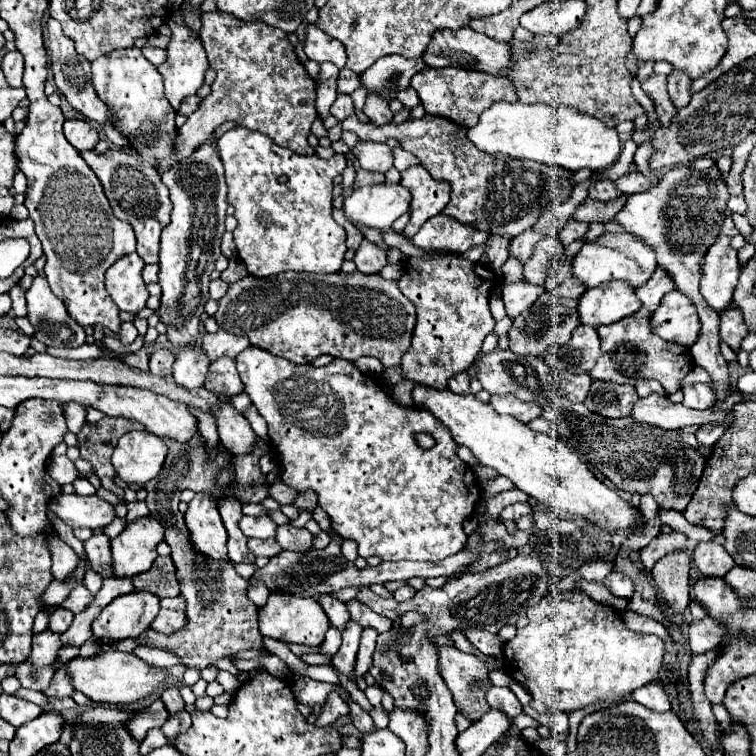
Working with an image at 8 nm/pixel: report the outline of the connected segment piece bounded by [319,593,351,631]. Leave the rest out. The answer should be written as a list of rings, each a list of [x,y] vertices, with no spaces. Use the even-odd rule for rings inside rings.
[[[327,593],[327,595],[321,595],[321,597],[319,597],[319,603],[321,603],[321,607],[325,609],[325,613],[327,613],[327,617],[329,617],[331,625],[333,625],[335,629],[343,631],[343,629],[345,629],[345,625],[347,625],[347,621],[351,621],[351,617],[349,617],[349,611],[347,611],[345,603],[341,603],[341,601],[333,599],[329,593]]]

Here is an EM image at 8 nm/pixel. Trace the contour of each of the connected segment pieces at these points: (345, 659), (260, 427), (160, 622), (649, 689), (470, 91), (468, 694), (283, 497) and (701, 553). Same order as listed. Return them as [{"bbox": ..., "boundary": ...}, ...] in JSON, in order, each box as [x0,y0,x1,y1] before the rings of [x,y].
[{"bbox":[331,621,363,681],"boundary":[[[351,621],[351,623],[347,625],[347,629],[343,631],[341,649],[337,651],[337,655],[335,655],[333,661],[331,661],[331,667],[333,667],[337,673],[347,675],[351,681],[355,681],[353,665],[355,665],[355,655],[357,655],[357,649],[359,649],[361,631],[363,631],[363,627],[357,625],[355,621]]]},{"bbox":[243,405,269,441],"boundary":[[[251,405],[249,409],[247,409],[247,413],[243,413],[245,417],[247,417],[247,421],[251,423],[251,429],[259,435],[259,437],[265,437],[267,441],[269,441],[269,437],[267,437],[267,425],[265,425],[265,419],[257,413],[257,409]]]},{"bbox":[151,609,187,633],"boundary":[[[161,609],[159,615],[155,617],[151,629],[161,631],[161,633],[175,633],[187,625],[187,615],[185,611],[171,611],[171,609]]]},{"bbox":[633,683,671,711],"boundary":[[[649,683],[649,685],[635,689],[633,701],[645,705],[651,711],[669,711],[671,709],[671,703],[669,703],[665,691],[657,683]]]},{"bbox":[411,67,517,127],"boundary":[[[425,67],[411,79],[411,87],[419,93],[427,113],[449,117],[463,127],[473,127],[477,123],[479,113],[485,111],[493,101],[501,99],[509,103],[517,101],[517,93],[509,79],[481,71],[465,71],[457,67],[443,67],[443,69]]]},{"bbox":[439,647,491,721],"boundary":[[[439,647],[439,665],[441,665],[441,673],[445,677],[445,683],[449,687],[449,691],[453,693],[453,701],[457,705],[457,709],[461,713],[467,715],[469,721],[479,721],[491,707],[485,701],[485,691],[491,687],[491,681],[487,677],[487,667],[481,659],[477,659],[477,655],[469,655],[463,653],[455,647]]]},{"bbox":[269,483,297,503],"boundary":[[[273,483],[273,485],[269,485],[269,495],[277,503],[291,503],[297,497],[297,491],[289,489],[285,483]]]},{"bbox":[693,543,735,577],"boundary":[[[697,543],[693,551],[693,561],[703,577],[725,577],[727,571],[735,567],[731,555],[715,543]]]}]

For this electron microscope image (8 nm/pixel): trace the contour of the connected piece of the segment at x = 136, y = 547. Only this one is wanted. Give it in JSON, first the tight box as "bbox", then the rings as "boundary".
{"bbox":[111,515,165,577],"boundary":[[[151,515],[139,517],[111,539],[117,577],[133,577],[149,571],[157,559],[157,545],[165,539],[165,527]]]}

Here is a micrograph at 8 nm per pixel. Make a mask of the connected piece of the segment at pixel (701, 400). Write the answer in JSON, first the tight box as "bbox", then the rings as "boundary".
{"bbox":[683,383,713,409],"boundary":[[[695,383],[695,385],[685,385],[683,387],[685,399],[683,405],[691,409],[707,409],[713,405],[713,389],[705,383]]]}

